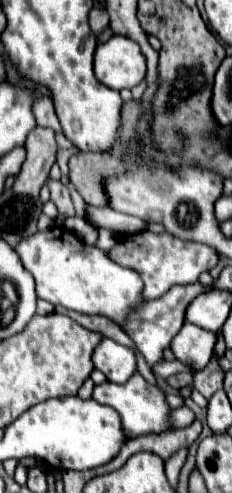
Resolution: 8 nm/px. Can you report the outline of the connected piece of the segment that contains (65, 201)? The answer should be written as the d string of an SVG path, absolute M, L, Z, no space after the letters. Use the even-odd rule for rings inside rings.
M48 179L48 187L50 187L50 199L58 205L58 211L64 213L66 217L72 217L74 215L74 205L72 205L68 185L64 185L62 181Z

